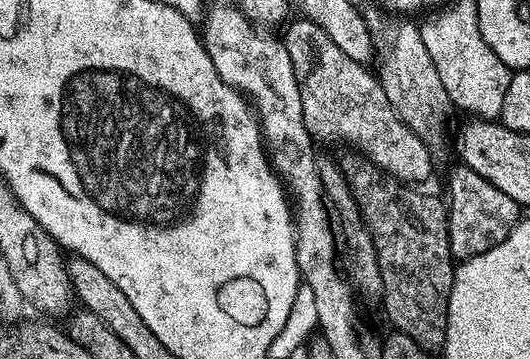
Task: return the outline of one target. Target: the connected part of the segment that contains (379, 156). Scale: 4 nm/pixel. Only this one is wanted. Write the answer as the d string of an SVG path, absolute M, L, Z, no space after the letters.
M296 20L284 26L283 40L291 63L309 68L302 68L299 73L303 119L309 132L319 139L338 137L349 145L358 145L361 148L358 150L378 169L402 183L421 183L417 181L423 180L433 169L430 146L425 145L401 119L395 107L391 107L381 82L366 66L355 63L355 59L339 51L339 47L331 43L327 31L310 21Z

